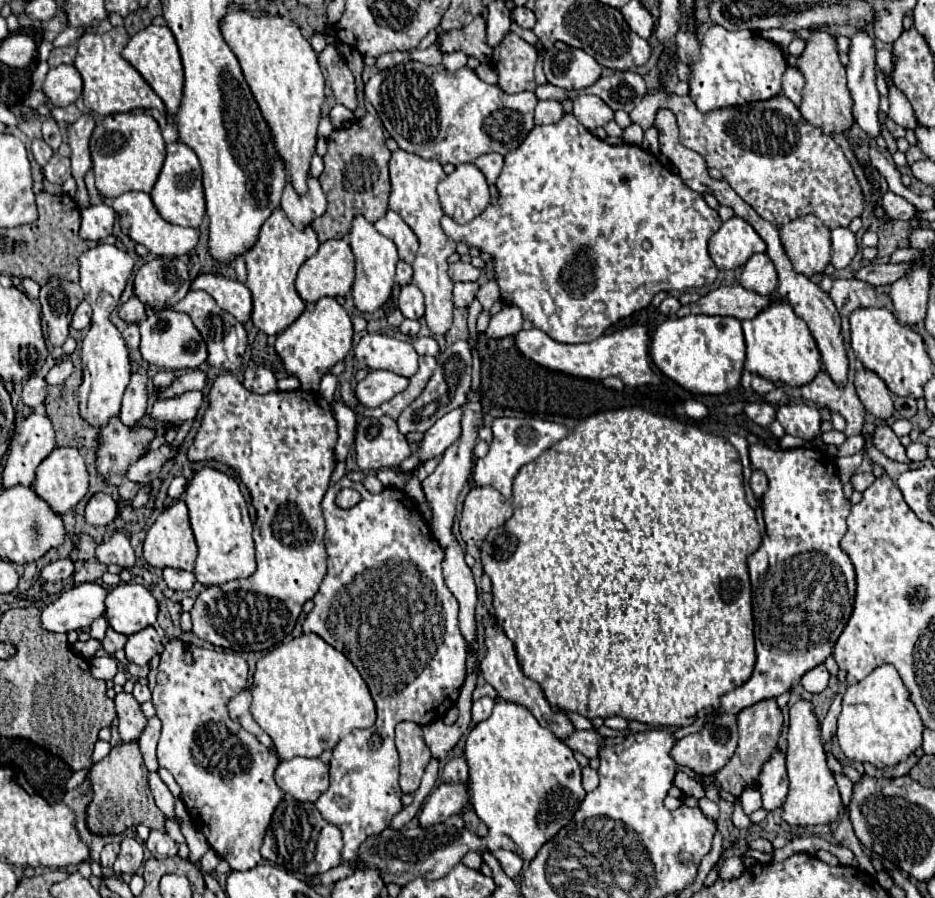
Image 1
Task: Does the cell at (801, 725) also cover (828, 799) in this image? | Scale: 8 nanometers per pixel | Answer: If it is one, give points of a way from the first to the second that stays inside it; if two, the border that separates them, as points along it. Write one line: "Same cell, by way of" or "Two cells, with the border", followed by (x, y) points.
Same cell, by way of (816, 754), (815, 789)

